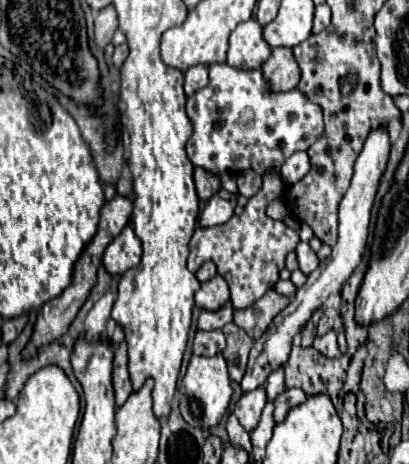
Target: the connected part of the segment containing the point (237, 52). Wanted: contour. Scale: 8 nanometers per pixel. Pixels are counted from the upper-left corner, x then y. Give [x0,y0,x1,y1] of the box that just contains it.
[227,18,271,70]

